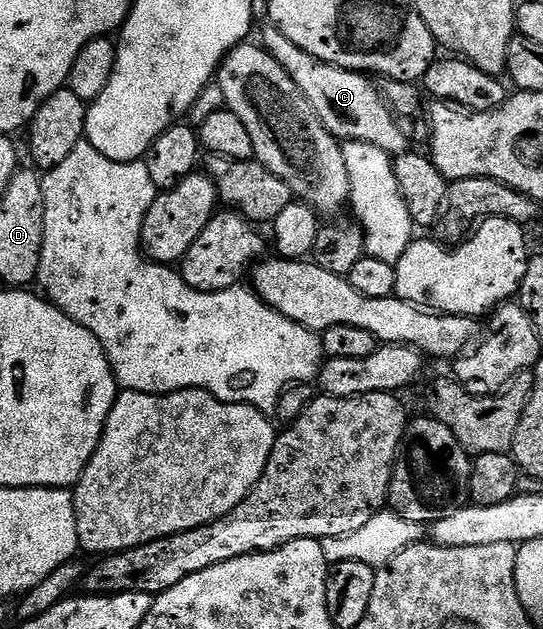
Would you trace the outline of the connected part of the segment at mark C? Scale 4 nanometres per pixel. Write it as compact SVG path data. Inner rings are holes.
M264 26L261 39L263 49L275 57L277 64L281 64L285 72L289 72L297 88L301 88L305 100L313 104L313 112L317 112L321 124L325 124L334 138L338 138L340 143L373 144L392 156L408 153L409 135L404 123L399 121L380 94L378 85L368 75L360 74L357 70L337 68L327 62L318 62L313 56L309 56L309 52L297 48L297 44L293 44L293 40L286 38L276 26Z

